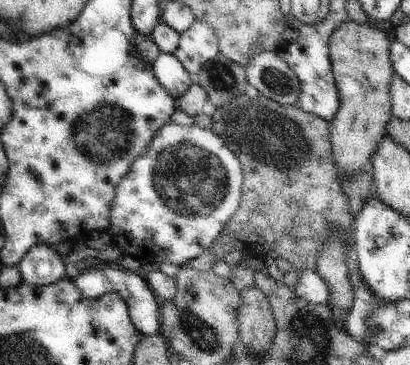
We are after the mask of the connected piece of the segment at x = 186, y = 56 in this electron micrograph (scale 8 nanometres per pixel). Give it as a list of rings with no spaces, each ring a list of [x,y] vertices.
[[[196,20],[189,29],[180,34],[174,55],[181,61],[191,79],[195,80],[203,64],[217,57],[219,52],[216,32],[206,22]]]

